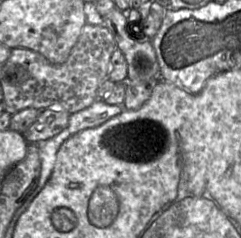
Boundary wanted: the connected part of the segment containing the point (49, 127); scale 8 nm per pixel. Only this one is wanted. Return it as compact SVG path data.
M51 105L35 108L38 110L36 120L21 133L26 141L35 142L49 138L61 132L67 126L70 114L63 106Z

